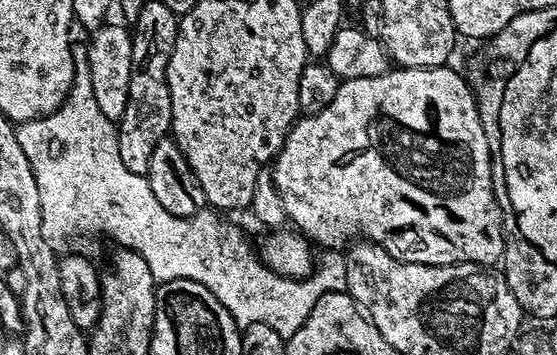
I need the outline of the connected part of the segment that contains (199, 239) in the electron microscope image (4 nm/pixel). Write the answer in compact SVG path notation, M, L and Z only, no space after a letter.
M79 43L73 45L73 86L67 95L67 99L62 103L61 108L56 109L54 113L48 113L46 117L36 117L33 121L23 121L16 126L17 138L19 139L19 147L23 147L23 155L27 155L27 163L31 163L31 171L35 171L35 183L39 183L39 203L43 211L43 239L47 239L47 243L51 243L51 247L58 255L68 255L77 253L80 255L92 254L93 244L96 243L97 237L110 237L114 241L113 245L122 249L130 249L137 252L147 261L147 266L151 269L151 275L157 283L163 281L174 281L175 279L191 279L195 283L203 283L203 287L207 287L207 291L211 291L211 295L215 295L215 299L219 299L219 303L223 303L223 307L227 307L227 311L231 315L231 319L235 319L238 327L244 327L251 323L267 323L267 327L271 327L279 336L288 339L291 335L295 335L295 331L299 331L299 327L303 327L305 320L313 314L315 303L319 303L319 299L325 293L343 293L347 290L347 263L345 262L345 253L341 251L325 251L320 254L319 264L314 268L308 277L300 279L295 277L280 277L275 271L271 271L265 266L265 262L260 256L249 246L249 241L245 238L245 233L237 225L225 226L220 221L218 214L213 211L196 213L193 217L180 217L179 215L171 215L171 211L166 211L159 199L155 199L149 186L149 178L135 175L135 171L127 171L127 167L123 163L123 159L119 159L119 139L117 138L117 127L114 121L107 119L107 115L103 115L103 111L99 107L99 102L95 99L95 91L91 87L91 67L89 66L89 51L84 44Z

